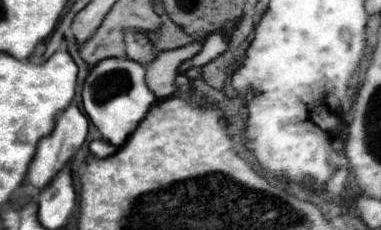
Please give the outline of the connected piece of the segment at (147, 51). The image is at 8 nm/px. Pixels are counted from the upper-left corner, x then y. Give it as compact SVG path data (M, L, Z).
M126 29L124 31L124 43L128 59L138 61L140 65L148 65L158 57L158 49L152 45L152 41L146 37L142 29Z

